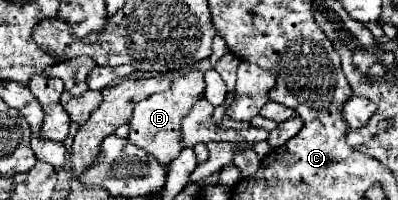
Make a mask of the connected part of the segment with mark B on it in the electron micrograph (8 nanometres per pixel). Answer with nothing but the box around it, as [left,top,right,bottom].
[129,69,205,163]

